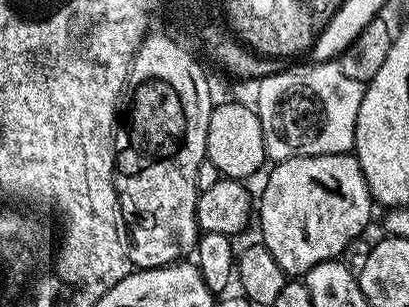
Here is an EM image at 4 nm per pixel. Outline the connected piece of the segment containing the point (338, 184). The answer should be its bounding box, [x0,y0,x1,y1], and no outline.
[259,152,375,275]

